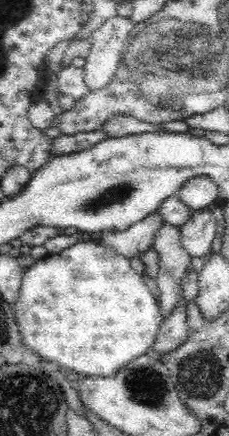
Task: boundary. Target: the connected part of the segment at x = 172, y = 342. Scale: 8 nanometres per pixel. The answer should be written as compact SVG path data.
M182 305L162 322L152 350L160 358L162 355L172 354L178 347L184 345L188 336L187 317Z

